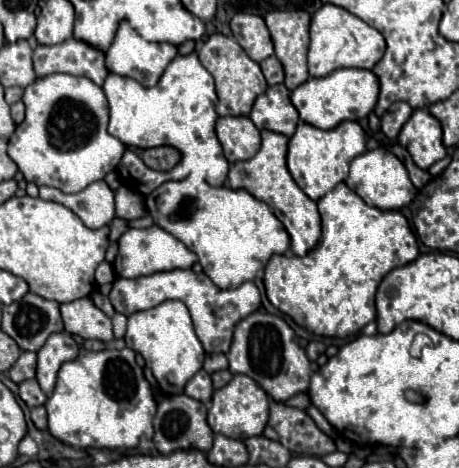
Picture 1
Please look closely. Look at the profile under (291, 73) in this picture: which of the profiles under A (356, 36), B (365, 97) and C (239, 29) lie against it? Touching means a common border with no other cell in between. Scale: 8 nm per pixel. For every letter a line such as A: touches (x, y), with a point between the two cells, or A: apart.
A: touches (308, 29)
B: touches (300, 84)
C: touches (269, 35)

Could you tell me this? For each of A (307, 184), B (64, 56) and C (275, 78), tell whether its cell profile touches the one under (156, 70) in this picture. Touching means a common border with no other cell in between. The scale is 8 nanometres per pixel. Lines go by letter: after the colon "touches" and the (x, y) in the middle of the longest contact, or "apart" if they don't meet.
A: apart
B: touches (105, 64)
C: apart

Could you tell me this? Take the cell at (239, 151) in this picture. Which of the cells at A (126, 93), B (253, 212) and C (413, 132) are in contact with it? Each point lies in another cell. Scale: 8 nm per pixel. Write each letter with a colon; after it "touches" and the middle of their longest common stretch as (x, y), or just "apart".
A: touches (219, 141)
B: apart
C: apart

